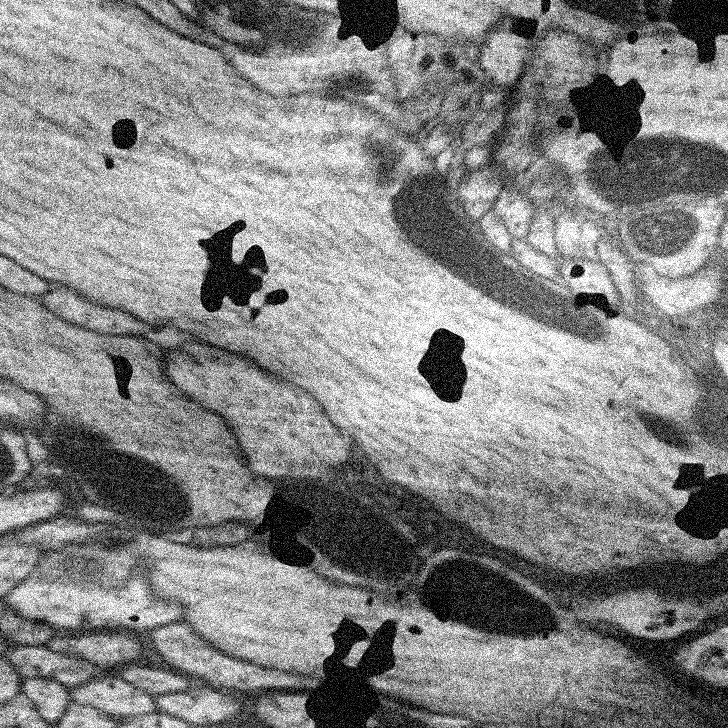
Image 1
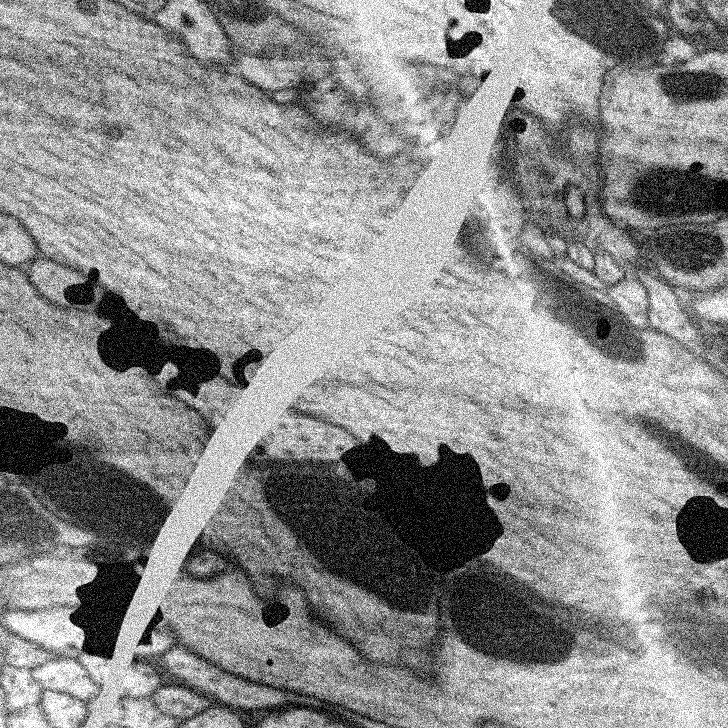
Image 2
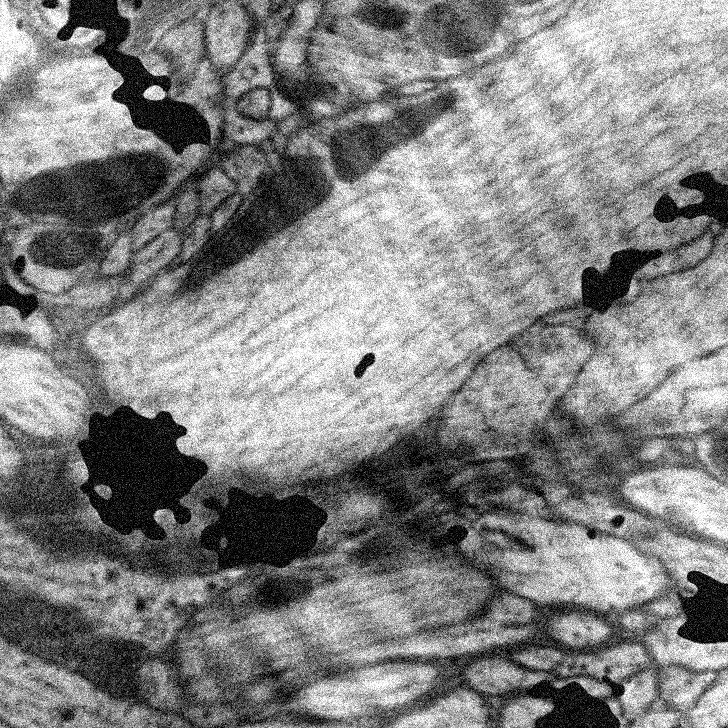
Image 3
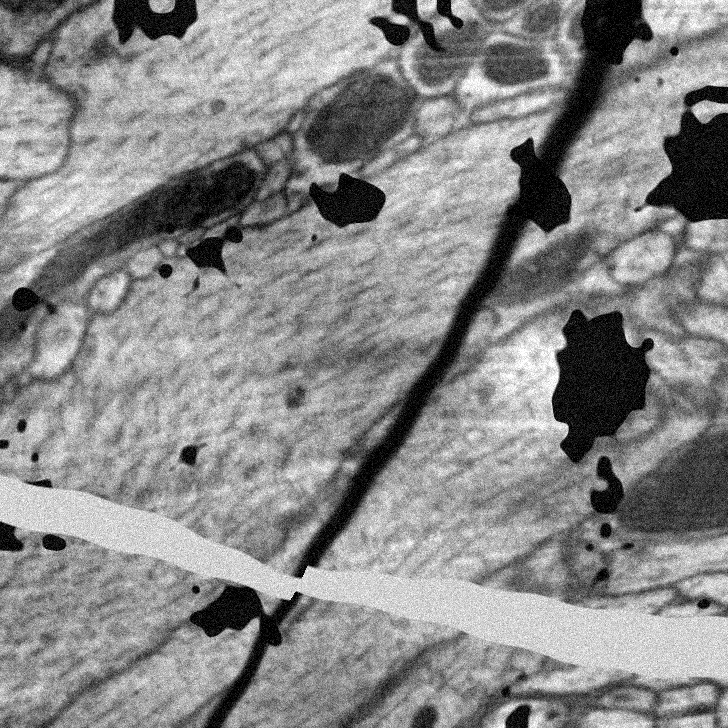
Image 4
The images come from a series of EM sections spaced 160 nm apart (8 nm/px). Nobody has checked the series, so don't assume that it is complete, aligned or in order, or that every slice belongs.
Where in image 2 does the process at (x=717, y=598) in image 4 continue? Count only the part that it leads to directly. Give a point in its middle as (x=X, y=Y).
(x=64, y=630)

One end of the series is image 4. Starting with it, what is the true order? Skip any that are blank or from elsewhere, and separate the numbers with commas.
4, 2, 1, 3

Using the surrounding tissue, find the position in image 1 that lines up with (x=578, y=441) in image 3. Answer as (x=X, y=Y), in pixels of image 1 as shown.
(x=171, y=456)

